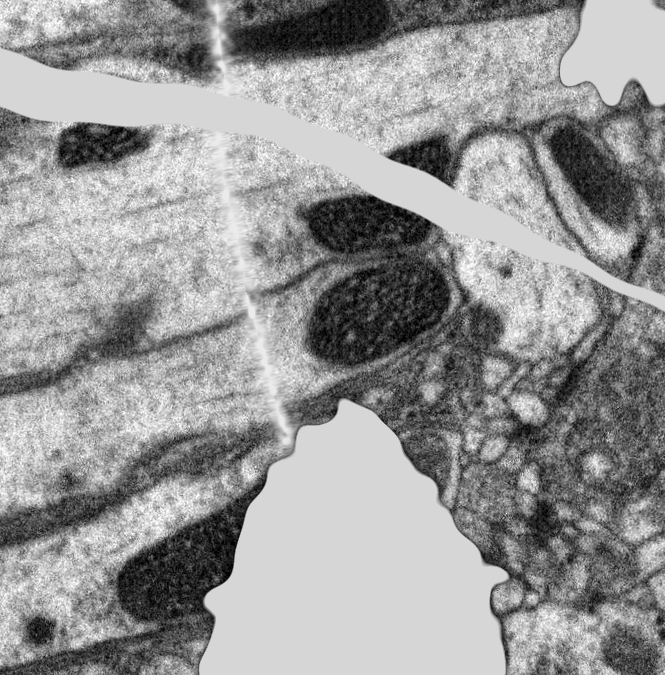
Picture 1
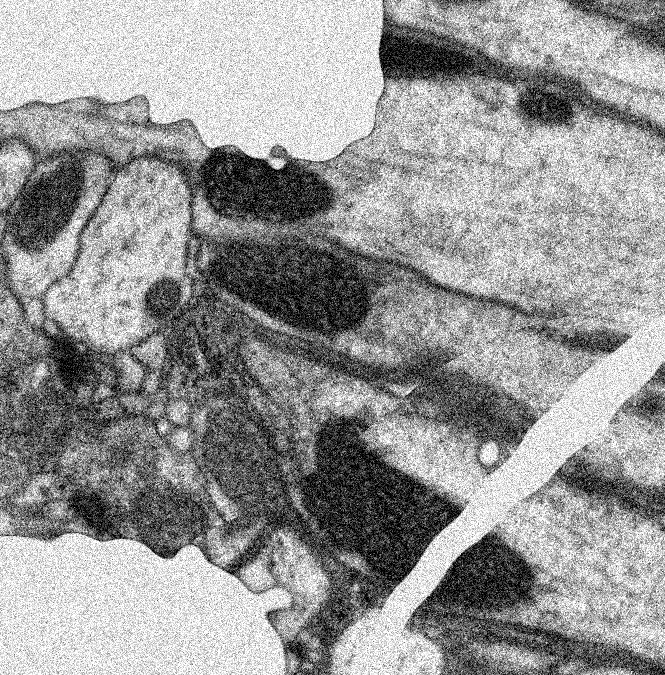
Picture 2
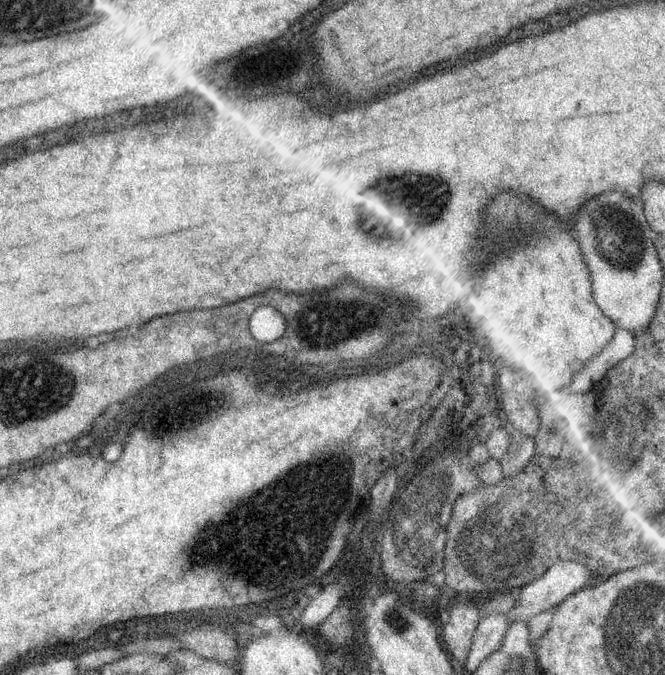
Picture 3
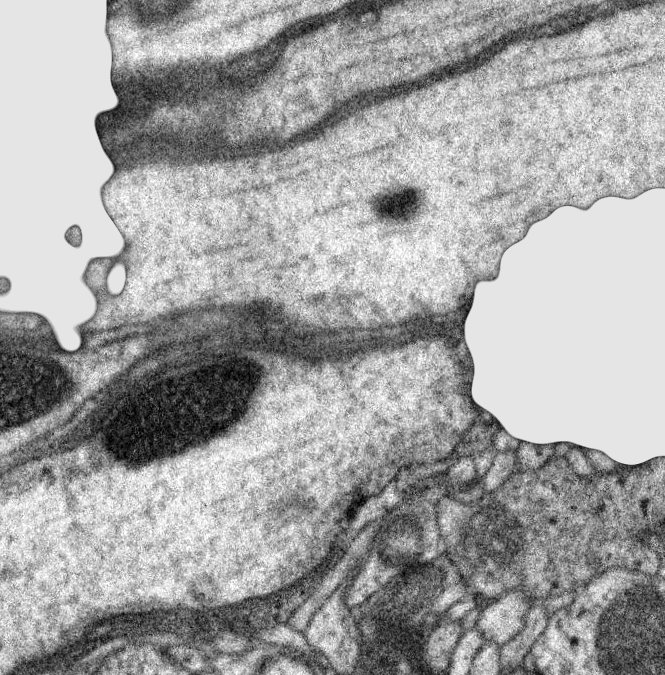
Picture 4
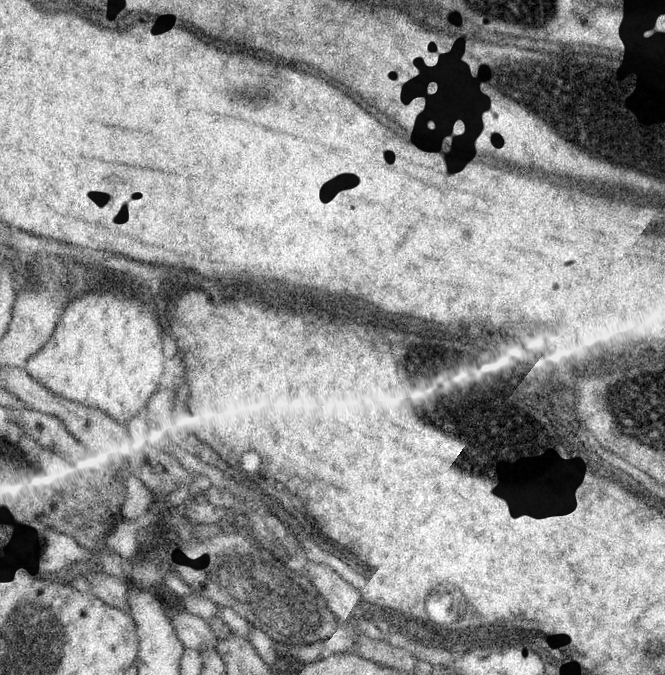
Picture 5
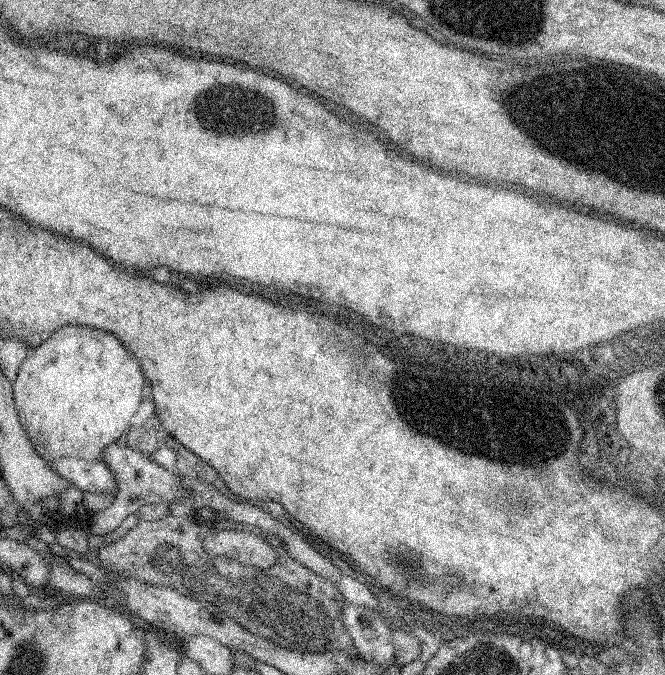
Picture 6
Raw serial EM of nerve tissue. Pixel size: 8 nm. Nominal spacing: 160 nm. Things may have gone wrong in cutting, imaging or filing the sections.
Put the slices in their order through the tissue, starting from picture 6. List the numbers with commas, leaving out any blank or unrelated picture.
6, 5, 4, 3, 2, 1

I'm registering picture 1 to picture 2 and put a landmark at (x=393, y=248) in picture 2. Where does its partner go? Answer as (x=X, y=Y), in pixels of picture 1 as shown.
(x=256, y=275)

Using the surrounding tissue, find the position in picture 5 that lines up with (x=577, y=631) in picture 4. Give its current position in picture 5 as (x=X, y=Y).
(x=89, y=621)

